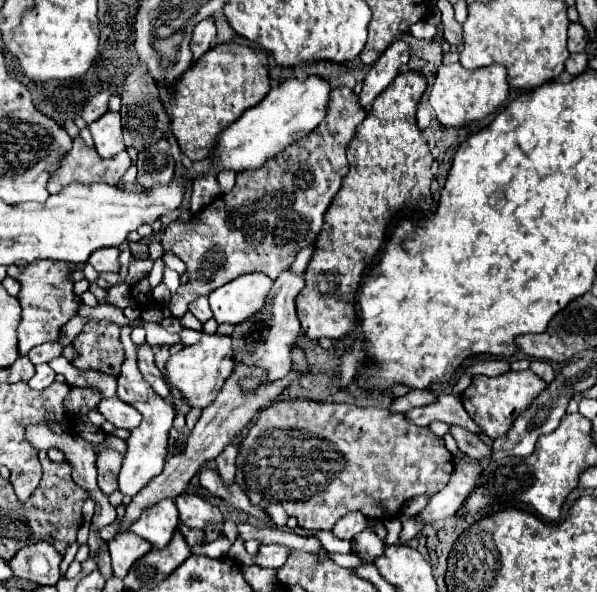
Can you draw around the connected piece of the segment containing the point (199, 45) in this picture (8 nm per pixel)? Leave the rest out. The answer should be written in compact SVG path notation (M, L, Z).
M209 17L195 27L191 37L191 53L195 61L213 45L213 39L215 39L215 19Z

